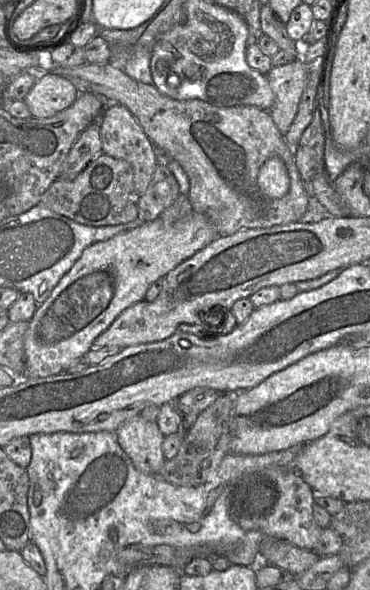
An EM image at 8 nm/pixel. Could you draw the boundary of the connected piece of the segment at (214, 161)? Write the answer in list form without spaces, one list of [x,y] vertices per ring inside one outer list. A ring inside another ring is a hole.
[[[111,62],[102,65],[85,63],[75,67],[56,66],[50,72],[69,80],[79,93],[90,92],[102,97],[107,103],[117,103],[126,107],[155,148],[164,151],[181,165],[190,181],[187,196],[193,211],[205,215],[219,236],[232,235],[242,229],[269,228],[298,222],[306,212],[311,196],[295,165],[294,147],[287,144],[269,111],[251,105],[218,107],[199,99],[175,100],[161,94],[153,84],[132,79]],[[274,156],[283,160],[290,178],[289,191],[280,199],[264,196],[257,184],[261,166]]]

